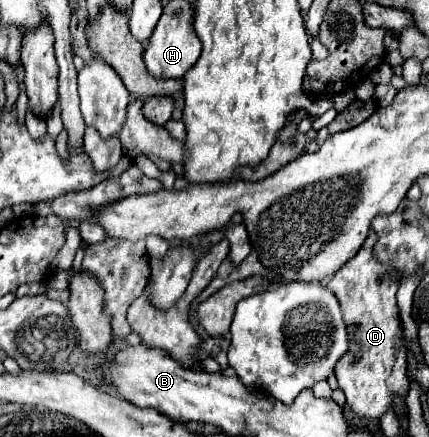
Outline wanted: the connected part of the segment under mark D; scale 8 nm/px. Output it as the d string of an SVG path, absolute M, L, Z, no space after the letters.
M369 231L359 253L347 261L327 283L327 289L335 293L343 319L347 323L349 339L353 339L353 355L345 353L335 367L337 383L347 397L347 405L367 419L379 419L387 409L391 409L391 397L405 397L409 389L407 379L407 357L405 339L401 337L401 319L395 301L399 287L397 273L385 269L377 257L373 257L373 245L377 243L377 233Z

